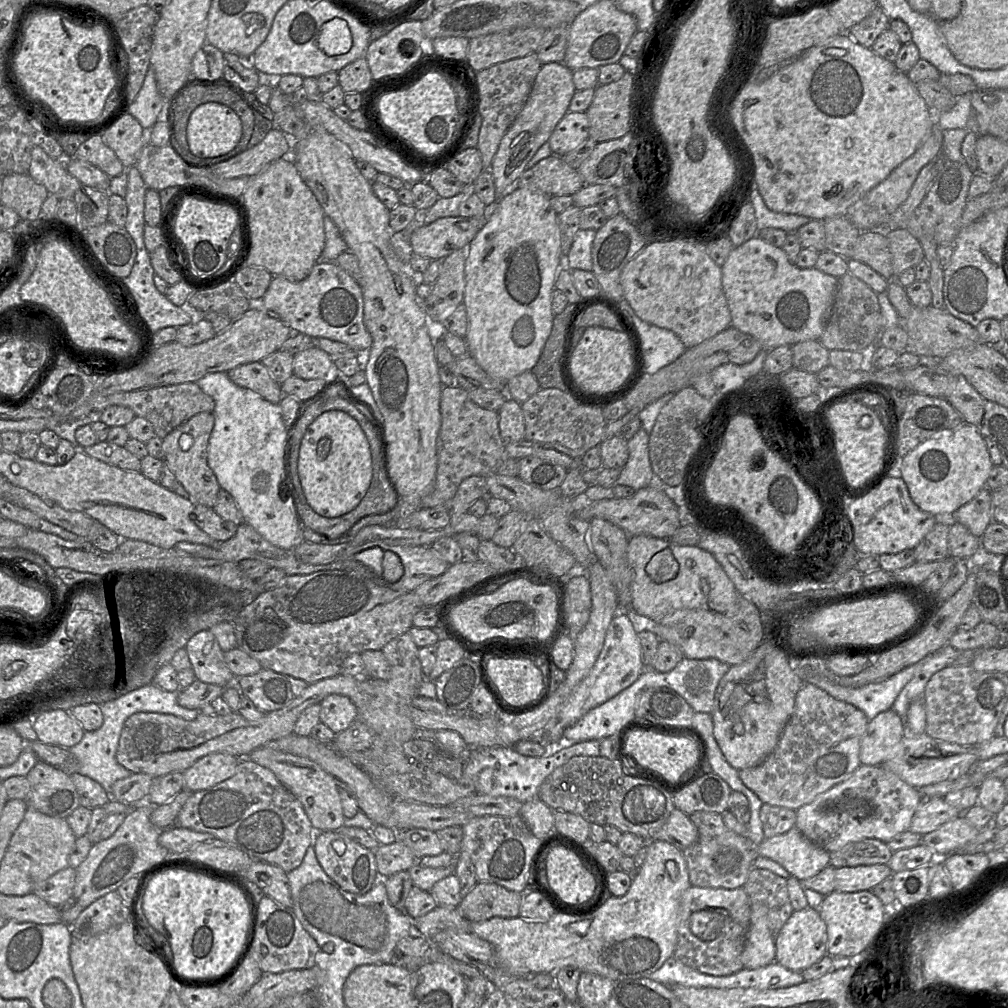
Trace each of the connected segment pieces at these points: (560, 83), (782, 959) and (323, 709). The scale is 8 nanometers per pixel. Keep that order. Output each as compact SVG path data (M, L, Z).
M564 63L542 64L523 109L503 136L492 160L490 172L494 179L497 200L508 194L508 188L526 170L527 163L537 150L548 141L556 125L568 112L575 92L573 70Z
M806 907L793 911L775 938L775 961L794 972L801 972L827 954L827 928L818 910Z
M330 694L320 702L319 718L335 734L339 734L358 719L358 709L347 696Z

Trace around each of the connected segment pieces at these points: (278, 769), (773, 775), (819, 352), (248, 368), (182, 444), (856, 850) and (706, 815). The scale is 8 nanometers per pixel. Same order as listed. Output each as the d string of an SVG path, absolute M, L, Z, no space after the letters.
M259 747L247 757L260 766L271 770L277 779L302 803L303 808L316 832L336 831L344 823L339 788L335 779L316 762L302 756Z
M804 683L775 749L760 765L739 770L739 777L763 803L797 810L847 779L861 765L860 744L868 722L857 707Z
M804 340L791 346L793 367L817 374L829 365L829 350L819 340Z
M261 362L239 365L229 370L227 375L234 384L256 392L273 404L279 404L284 395L281 385L272 378Z
M201 412L173 429L162 439L163 461L189 493L189 500L194 504L202 504L210 508L214 507L220 490L217 478L207 462L207 446L213 427L213 413Z
M864 839L849 843L840 850L829 852L834 868L860 865L887 864L893 853L888 845L878 839Z
M696 811L690 814L689 818L697 827L699 834L698 840L682 851L686 859L691 886L725 889L742 887L757 856L756 847L746 835L738 835L728 829L722 814Z

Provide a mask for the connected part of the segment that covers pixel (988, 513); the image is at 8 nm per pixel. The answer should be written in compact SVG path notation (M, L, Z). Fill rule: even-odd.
M984 487L968 503L953 514L954 520L964 525L973 535L981 538L992 522L992 492Z

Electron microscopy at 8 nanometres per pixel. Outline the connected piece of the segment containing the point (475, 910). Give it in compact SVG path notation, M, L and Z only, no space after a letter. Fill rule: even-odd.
M478 882L462 898L458 909L470 923L493 917L515 918L519 916L522 894L495 883Z

